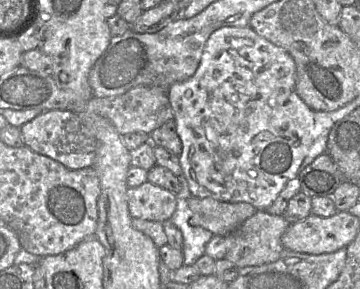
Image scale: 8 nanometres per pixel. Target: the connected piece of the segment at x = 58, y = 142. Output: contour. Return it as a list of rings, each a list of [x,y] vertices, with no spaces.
[[[70,110],[44,111],[20,127],[24,145],[34,152],[50,157],[69,169],[92,167],[97,152],[97,140],[84,127],[79,116]]]

